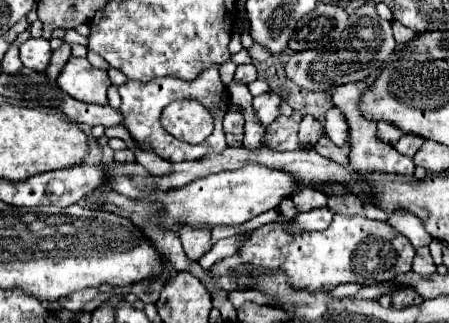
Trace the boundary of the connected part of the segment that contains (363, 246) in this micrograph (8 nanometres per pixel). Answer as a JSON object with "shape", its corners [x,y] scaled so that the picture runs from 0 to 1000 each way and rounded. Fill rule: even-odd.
{"shape":[[[744,666],[744,684],[722,715],[682,715],[641,728],[628,715],[628,672],[570,715],[539,771],[472,827],[472,858],[499,901],[548,895],[530,882],[517,833],[535,814],[561,814],[575,833],[633,833],[664,895],[744,895],[757,876],[855,876],[882,851],[918,839],[922,765],[878,703],[855,684],[829,684],[811,666]]]}

